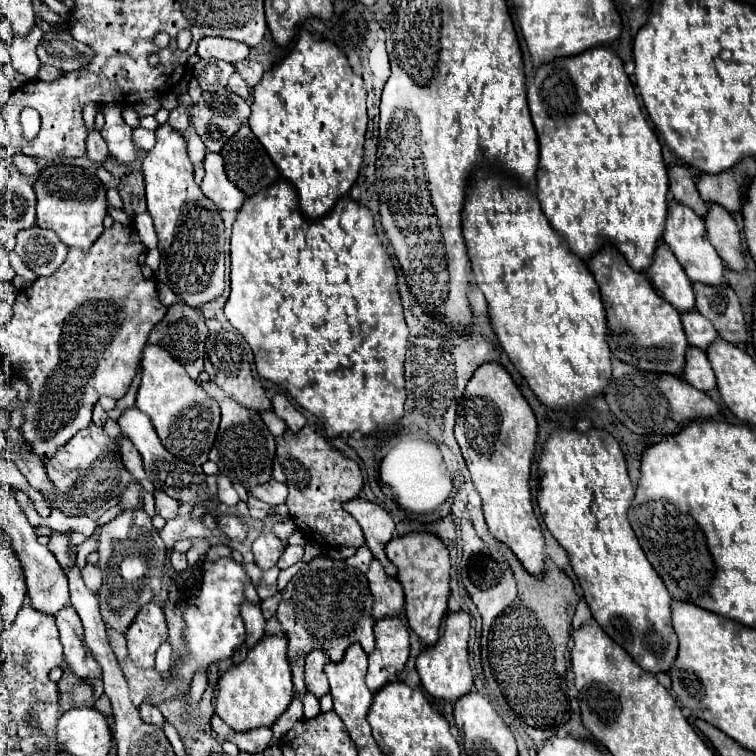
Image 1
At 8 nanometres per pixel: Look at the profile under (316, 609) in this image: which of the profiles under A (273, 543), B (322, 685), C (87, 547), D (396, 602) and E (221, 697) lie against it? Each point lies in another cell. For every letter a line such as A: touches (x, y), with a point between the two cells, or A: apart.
A: apart
B: touches (320, 650)
C: apart
D: touches (371, 596)
E: touches (287, 648)

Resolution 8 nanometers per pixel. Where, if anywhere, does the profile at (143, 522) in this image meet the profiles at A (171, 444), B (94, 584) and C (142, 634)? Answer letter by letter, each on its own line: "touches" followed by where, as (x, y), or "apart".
A: apart
B: touches (102, 577)
C: touches (136, 613)

